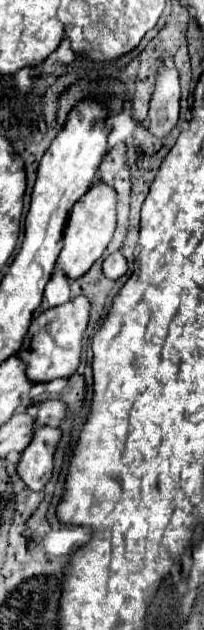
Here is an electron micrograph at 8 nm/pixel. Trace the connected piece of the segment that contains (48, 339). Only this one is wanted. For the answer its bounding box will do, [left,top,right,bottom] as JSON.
[18,295,90,383]

